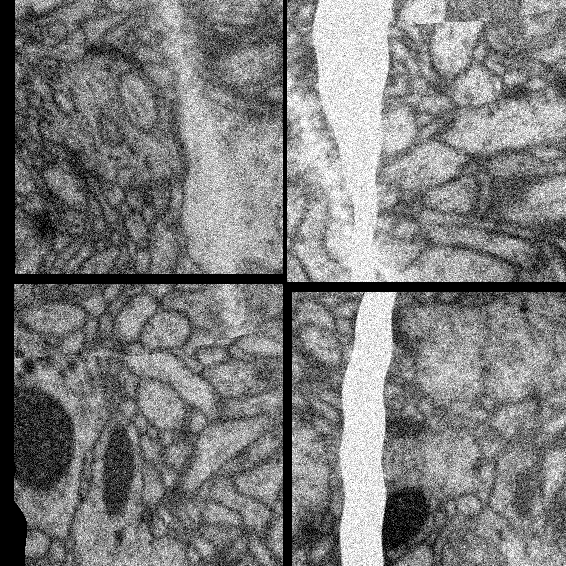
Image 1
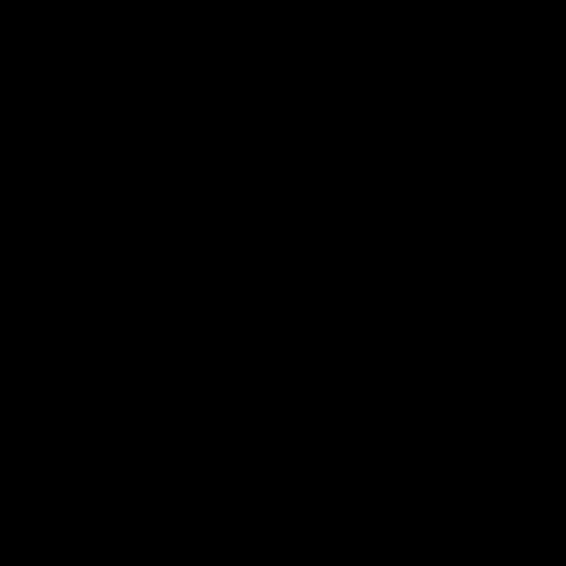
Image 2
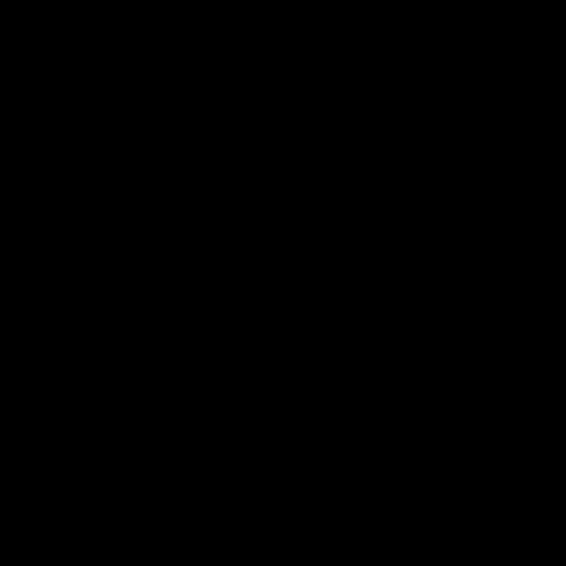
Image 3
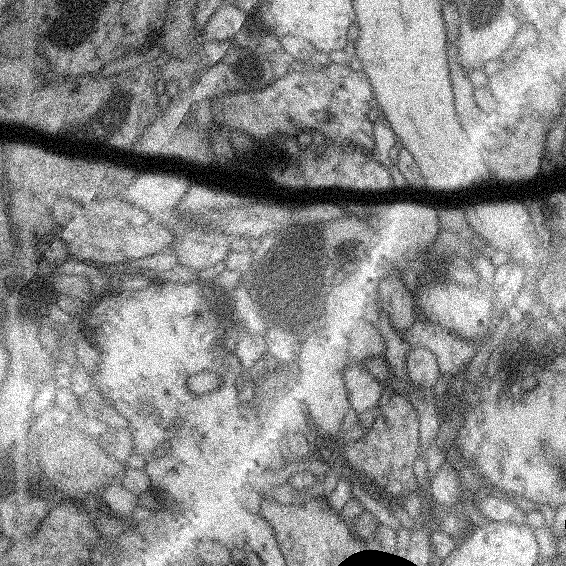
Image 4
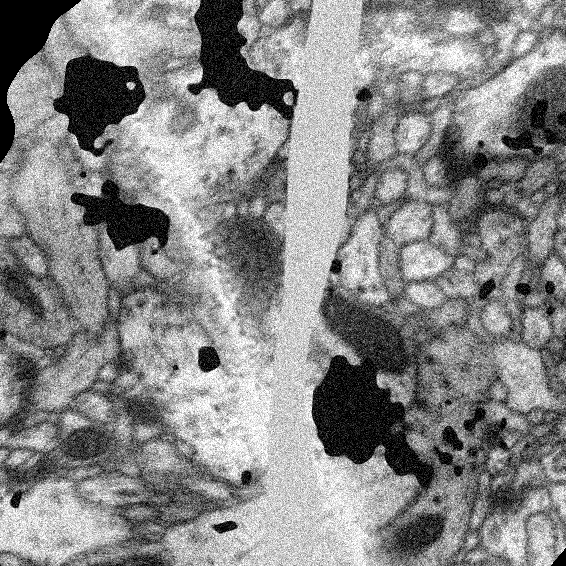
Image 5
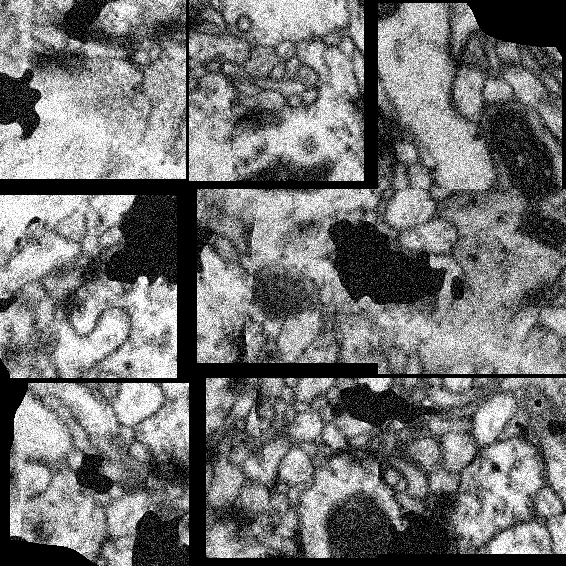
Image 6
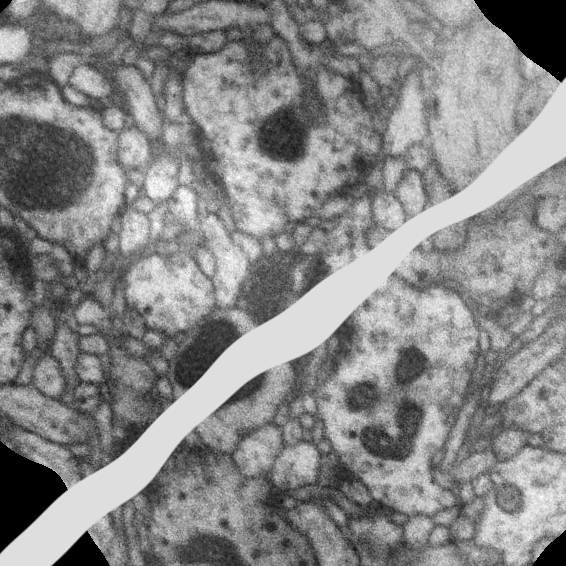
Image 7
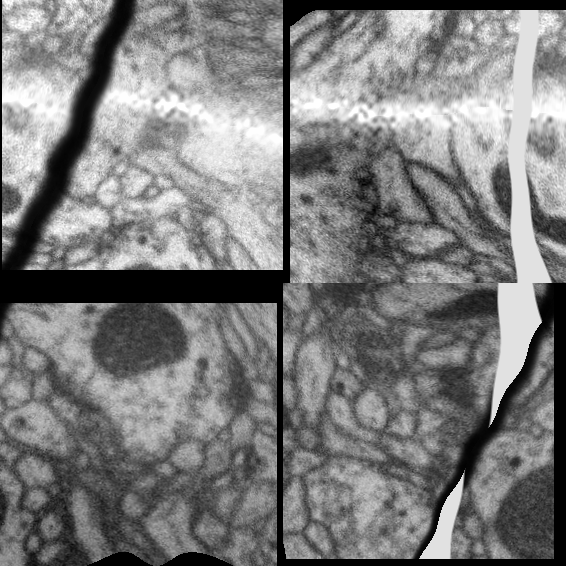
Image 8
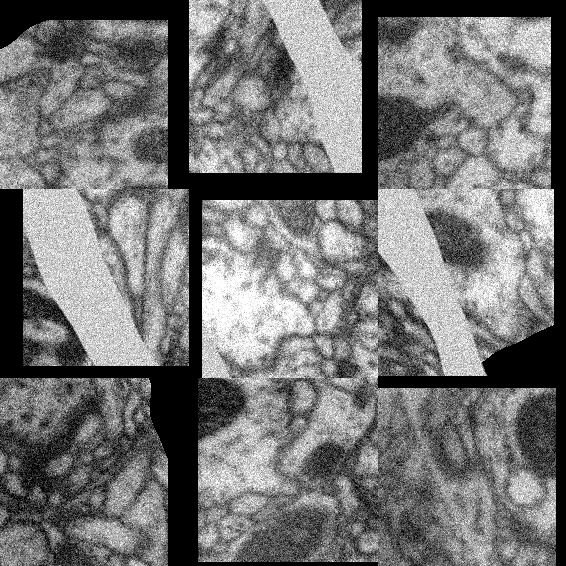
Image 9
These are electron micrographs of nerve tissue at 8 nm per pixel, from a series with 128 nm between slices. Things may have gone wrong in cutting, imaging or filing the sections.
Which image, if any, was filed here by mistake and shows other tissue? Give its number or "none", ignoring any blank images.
1

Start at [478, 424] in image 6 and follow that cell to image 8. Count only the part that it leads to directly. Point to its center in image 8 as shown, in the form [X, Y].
[340, 412]

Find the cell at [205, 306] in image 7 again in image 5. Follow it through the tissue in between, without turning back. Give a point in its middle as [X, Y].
[423, 262]

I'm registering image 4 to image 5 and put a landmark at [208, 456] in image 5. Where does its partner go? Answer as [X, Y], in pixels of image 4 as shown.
[336, 129]

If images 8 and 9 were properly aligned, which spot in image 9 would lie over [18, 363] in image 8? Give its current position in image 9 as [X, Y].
[269, 155]

